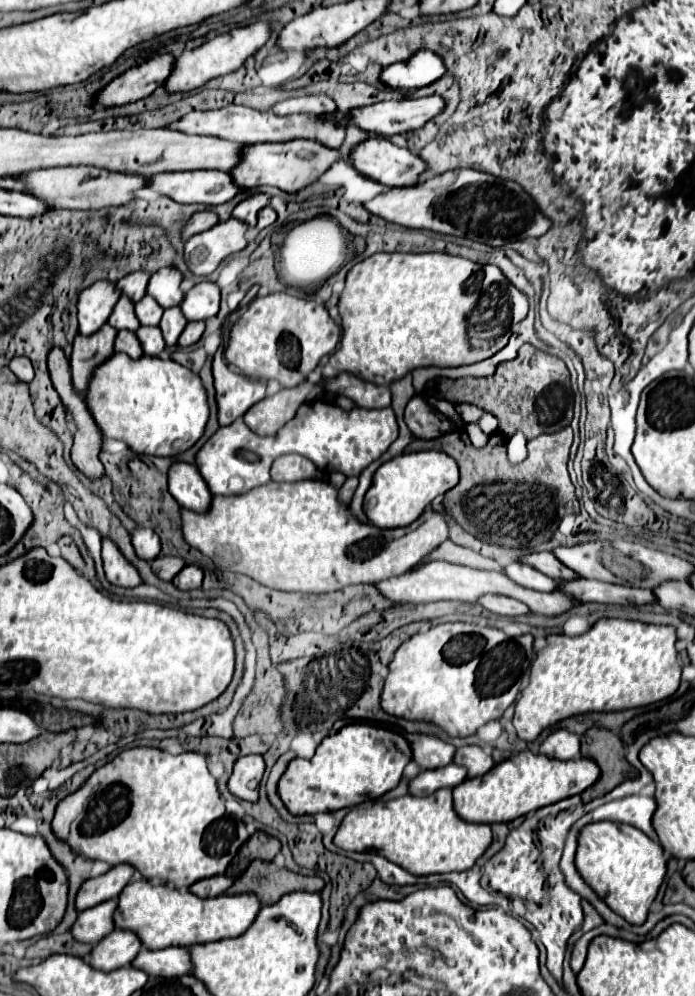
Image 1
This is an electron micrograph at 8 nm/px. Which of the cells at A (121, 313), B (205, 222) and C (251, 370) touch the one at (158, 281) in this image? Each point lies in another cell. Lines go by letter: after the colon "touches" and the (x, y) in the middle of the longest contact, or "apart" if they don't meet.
A: apart
B: apart
C: apart

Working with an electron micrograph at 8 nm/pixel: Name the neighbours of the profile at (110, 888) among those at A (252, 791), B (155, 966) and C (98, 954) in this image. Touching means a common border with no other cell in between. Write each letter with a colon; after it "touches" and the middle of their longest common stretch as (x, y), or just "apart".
A: apart
B: apart
C: apart

